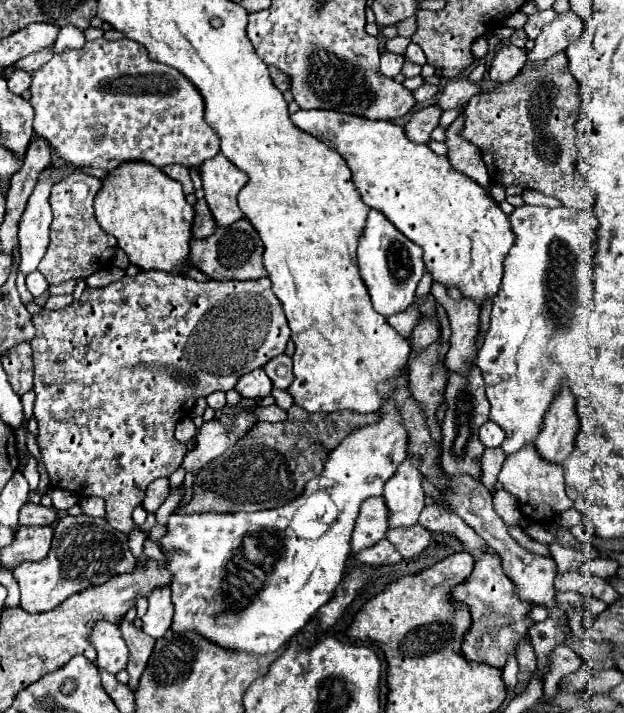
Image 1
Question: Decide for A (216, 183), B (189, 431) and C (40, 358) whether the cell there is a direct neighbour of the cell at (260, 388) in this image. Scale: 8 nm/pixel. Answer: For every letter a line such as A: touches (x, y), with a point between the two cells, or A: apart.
A: apart
B: apart
C: touches (245, 373)

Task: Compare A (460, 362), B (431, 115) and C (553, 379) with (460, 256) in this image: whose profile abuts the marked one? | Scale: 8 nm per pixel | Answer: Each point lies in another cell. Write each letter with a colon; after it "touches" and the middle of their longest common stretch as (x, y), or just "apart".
A: touches (471, 301)
B: touches (412, 140)
C: touches (505, 256)

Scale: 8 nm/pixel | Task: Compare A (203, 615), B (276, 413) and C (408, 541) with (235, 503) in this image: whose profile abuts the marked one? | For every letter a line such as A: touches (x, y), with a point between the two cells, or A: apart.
A: touches (303, 489)
B: touches (274, 421)
C: apart

